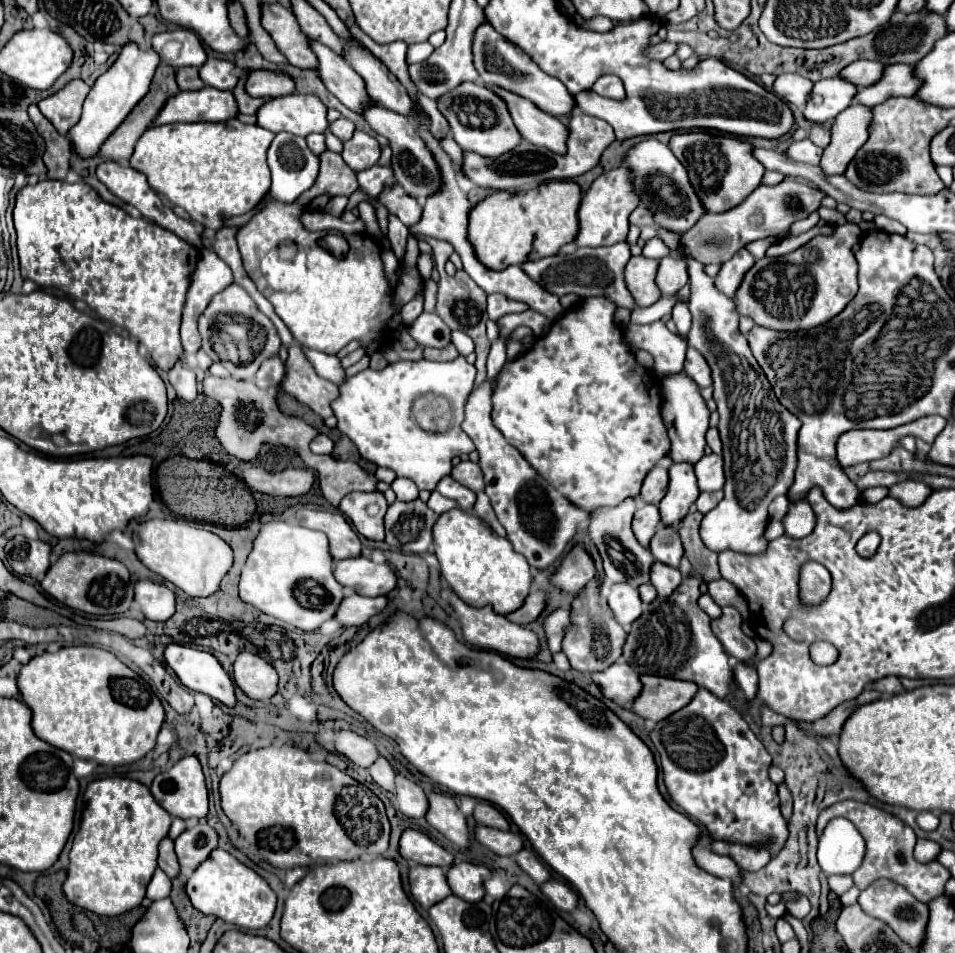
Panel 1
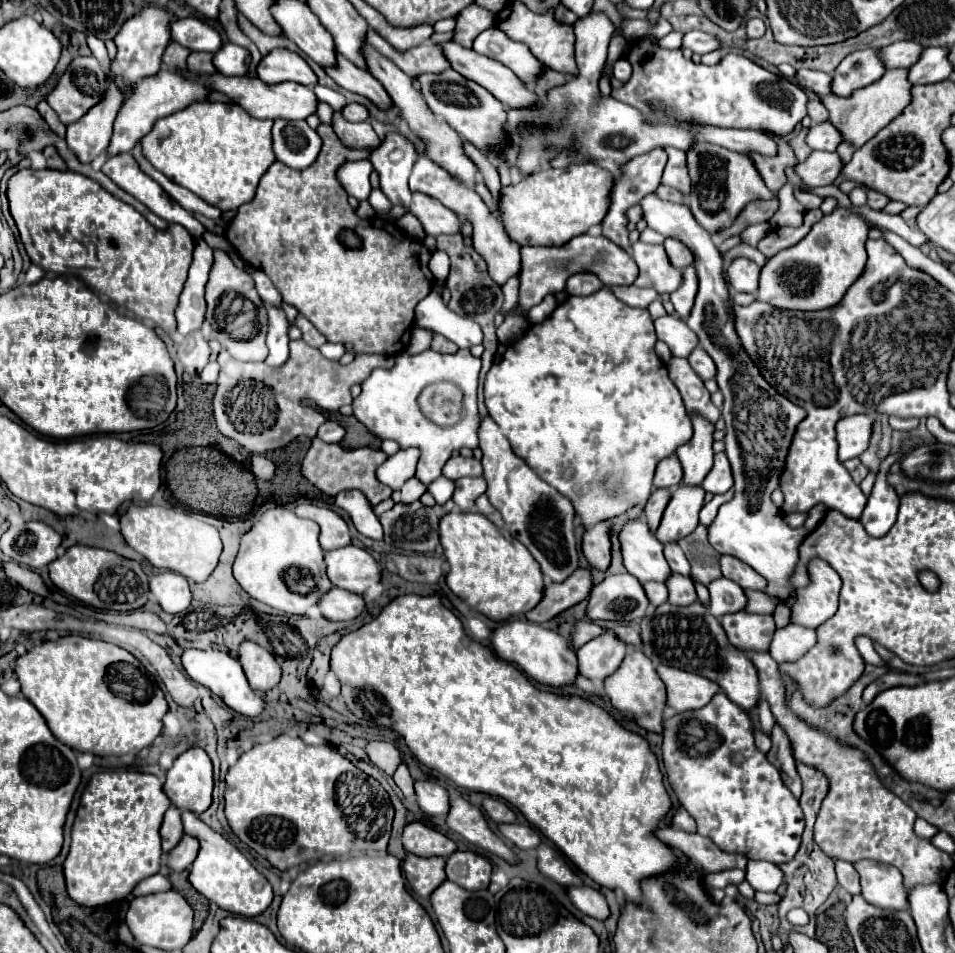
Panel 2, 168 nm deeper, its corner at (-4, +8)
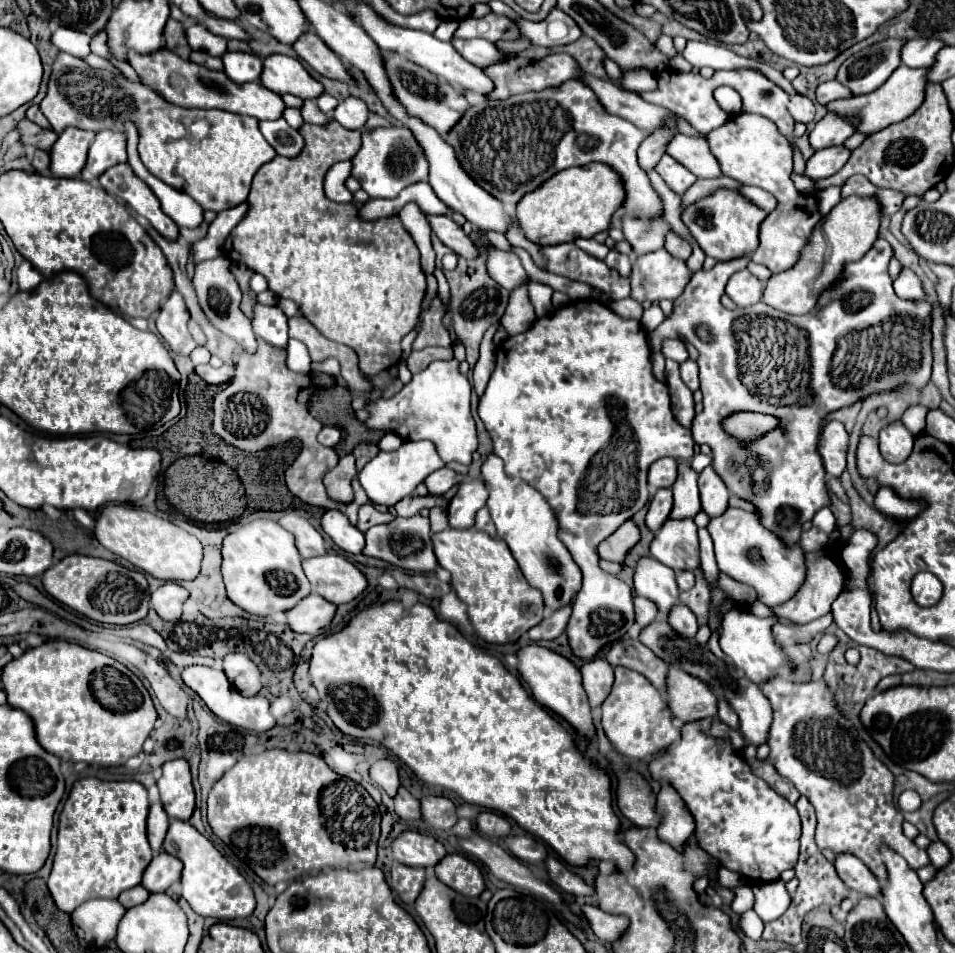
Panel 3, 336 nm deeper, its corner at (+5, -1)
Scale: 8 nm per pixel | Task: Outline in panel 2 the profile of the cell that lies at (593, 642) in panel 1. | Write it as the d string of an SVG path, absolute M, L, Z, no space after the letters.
M606 629L576 651L578 671L588 679L604 679L622 663L626 655L626 643L622 643L614 631Z

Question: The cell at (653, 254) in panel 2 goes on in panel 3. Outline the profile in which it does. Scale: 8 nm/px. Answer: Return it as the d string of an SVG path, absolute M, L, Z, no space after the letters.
M657 250L651 254L643 254L635 260L633 270L631 270L631 298L637 302L659 302L663 298L667 300L675 300L677 296L681 296L681 292L685 290L685 286L691 280L691 270L687 268L685 260L677 260L673 256L669 256L669 252L665 250Z

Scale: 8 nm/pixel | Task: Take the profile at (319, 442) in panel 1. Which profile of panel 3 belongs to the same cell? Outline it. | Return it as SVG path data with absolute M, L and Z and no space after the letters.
M323 426L319 432L319 442L323 446L335 446L341 440L341 430L337 426Z

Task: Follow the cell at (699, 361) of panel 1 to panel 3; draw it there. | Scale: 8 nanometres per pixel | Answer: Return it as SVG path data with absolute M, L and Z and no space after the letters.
M687 360L681 364L681 378L683 382L689 386L689 390L699 390L699 368L697 368L697 362L693 360Z

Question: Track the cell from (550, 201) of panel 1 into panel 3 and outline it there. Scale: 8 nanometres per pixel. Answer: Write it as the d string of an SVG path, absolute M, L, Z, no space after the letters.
M593 162L587 166L579 166L579 168L567 168L559 174L555 174L553 178L549 178L535 192L527 194L517 206L517 220L521 224L523 234L529 240L533 240L541 246L551 246L557 242L573 242L577 238L593 238L599 232L607 232L611 226L613 214L621 208L623 202L625 202L625 184L623 184L621 176L617 176L617 172L613 172L613 168L607 168L607 164Z

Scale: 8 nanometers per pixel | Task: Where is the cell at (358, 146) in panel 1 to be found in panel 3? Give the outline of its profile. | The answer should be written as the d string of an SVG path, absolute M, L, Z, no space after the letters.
M303 100L301 116L303 116L303 120L309 122L309 124L325 124L325 122L329 120L327 114L323 114L323 112L317 108L315 100Z

